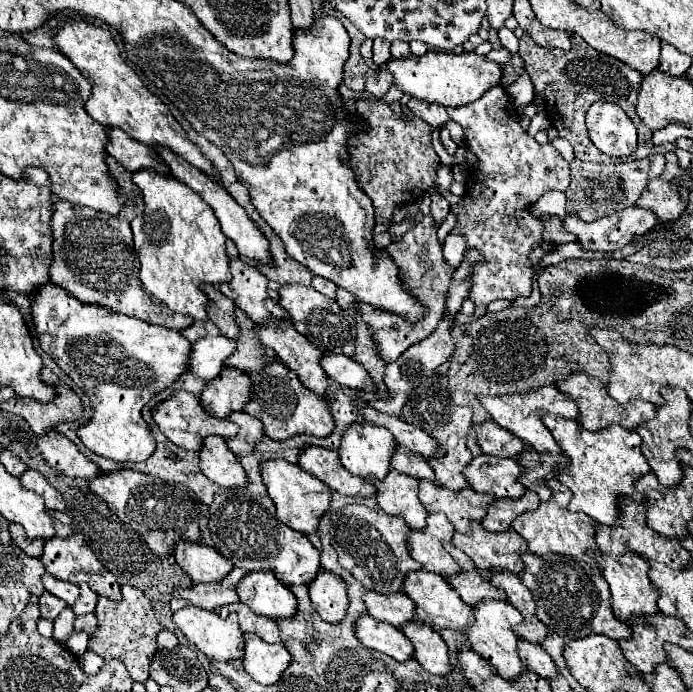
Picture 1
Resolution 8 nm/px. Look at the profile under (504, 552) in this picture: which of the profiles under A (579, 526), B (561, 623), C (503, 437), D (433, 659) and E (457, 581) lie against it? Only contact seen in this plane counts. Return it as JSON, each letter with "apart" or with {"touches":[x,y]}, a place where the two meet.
{"A":{"touches":[522,537]},"B":{"touches":[523,562]},"C":"apart","D":"apart","E":{"touches":[471,560]}}

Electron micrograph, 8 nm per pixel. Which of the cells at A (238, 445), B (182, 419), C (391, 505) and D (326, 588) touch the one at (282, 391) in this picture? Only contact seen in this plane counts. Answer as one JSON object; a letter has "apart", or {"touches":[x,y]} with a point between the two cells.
{"A":{"touches":[256,418]},"B":"apart","C":"apart","D":"apart"}

